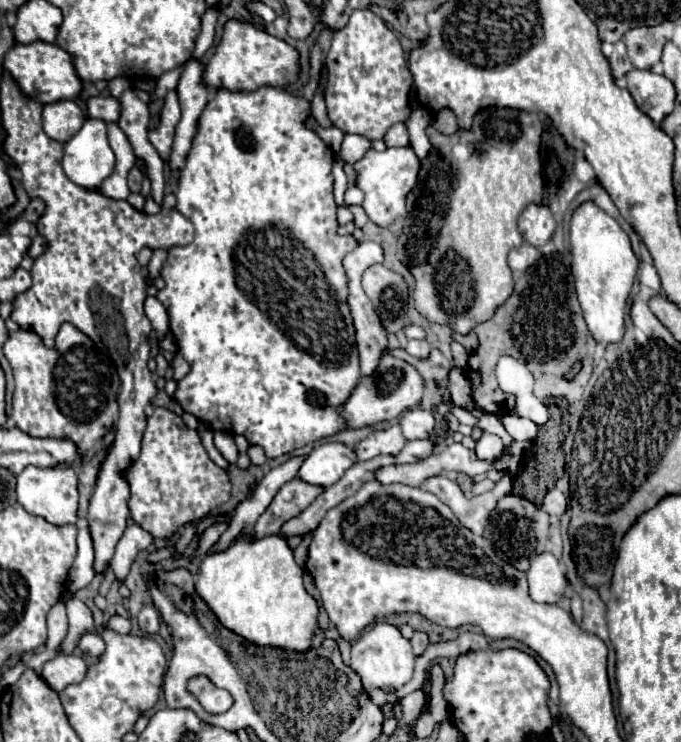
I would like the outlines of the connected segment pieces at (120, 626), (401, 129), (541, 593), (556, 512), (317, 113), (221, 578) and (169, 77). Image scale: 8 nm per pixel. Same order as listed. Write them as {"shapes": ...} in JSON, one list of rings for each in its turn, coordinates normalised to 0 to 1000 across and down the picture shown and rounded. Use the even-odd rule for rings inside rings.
{"shapes":[[[[164,830],[162,838],[156,841],[156,846],[167,849],[167,852],[173,852],[173,854],[191,854],[194,841],[191,841],[191,836],[185,836],[185,833],[179,833],[179,830]]],[[[584,164],[584,167],[573,170],[570,178],[564,181],[564,191],[567,191],[567,197],[596,197],[596,194],[599,194],[596,167]]],[[[808,744],[787,749],[778,757],[778,768],[772,774],[775,774],[778,806],[784,811],[816,814],[825,806],[825,801],[831,795],[828,768]]],[[[811,658],[799,668],[796,687],[802,687],[808,695],[825,695],[831,690],[831,679],[834,679],[831,668],[819,658]]],[[[473,119],[464,124],[464,129],[461,129],[461,135],[458,135],[458,154],[461,154],[461,159],[470,164],[470,170],[476,170],[476,173],[485,173],[485,170],[488,170],[482,154],[479,154],[479,140],[476,140]]],[[[402,720],[385,728],[367,728],[364,722],[355,722],[332,744],[302,749],[291,771],[288,798],[317,827],[329,846],[361,860],[367,868],[435,879],[449,879],[458,871],[458,857],[467,846],[467,814],[446,795],[443,765],[435,760],[429,741],[414,722]]],[[[261,89],[261,92],[256,92],[256,94],[250,94],[250,97],[244,97],[241,102],[232,105],[229,121],[223,124],[223,135],[226,135],[226,132],[241,132],[241,127],[244,127],[247,121],[256,121],[256,119],[258,119],[261,102],[267,100],[267,92],[270,92],[270,89]]]]}

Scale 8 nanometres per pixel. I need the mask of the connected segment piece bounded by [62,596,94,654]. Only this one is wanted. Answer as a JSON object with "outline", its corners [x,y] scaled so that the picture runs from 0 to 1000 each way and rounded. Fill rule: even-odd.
{"outline":[[[100,806],[97,809],[97,819],[100,819],[100,838],[103,838],[103,846],[100,846],[100,857],[91,863],[91,879],[103,881],[112,868],[115,868],[115,860],[120,857],[123,849],[135,846],[135,825],[129,822],[129,817],[123,811],[117,811],[115,806]]]}

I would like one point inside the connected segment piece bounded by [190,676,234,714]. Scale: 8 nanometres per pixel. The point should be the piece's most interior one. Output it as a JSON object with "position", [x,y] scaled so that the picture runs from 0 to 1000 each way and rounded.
{"position":[316,943]}

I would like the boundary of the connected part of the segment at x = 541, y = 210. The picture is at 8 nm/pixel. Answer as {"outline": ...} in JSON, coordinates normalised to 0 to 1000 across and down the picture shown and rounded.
{"outline":[[[778,275],[767,286],[767,291],[761,296],[761,305],[764,305],[764,313],[767,313],[769,323],[775,329],[784,329],[787,334],[793,334],[811,321],[814,307],[816,307],[816,296],[814,296],[805,278]]]}

